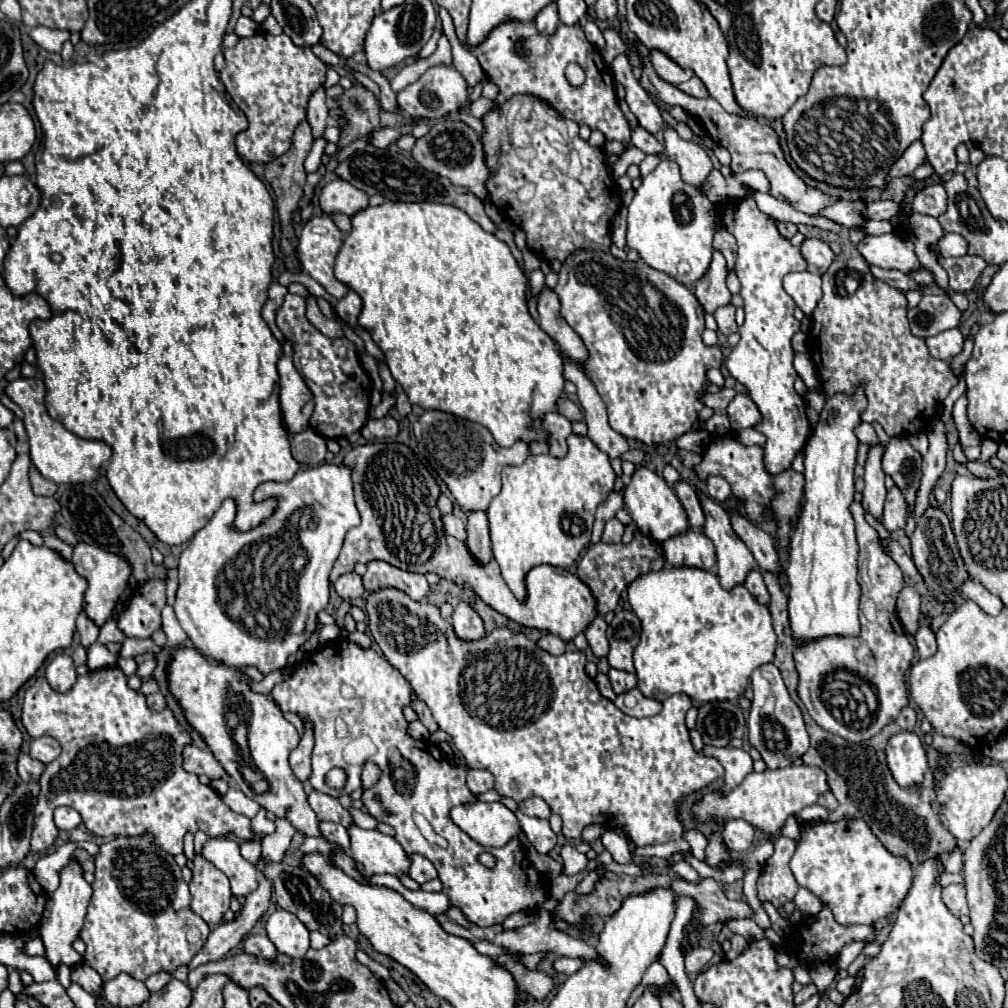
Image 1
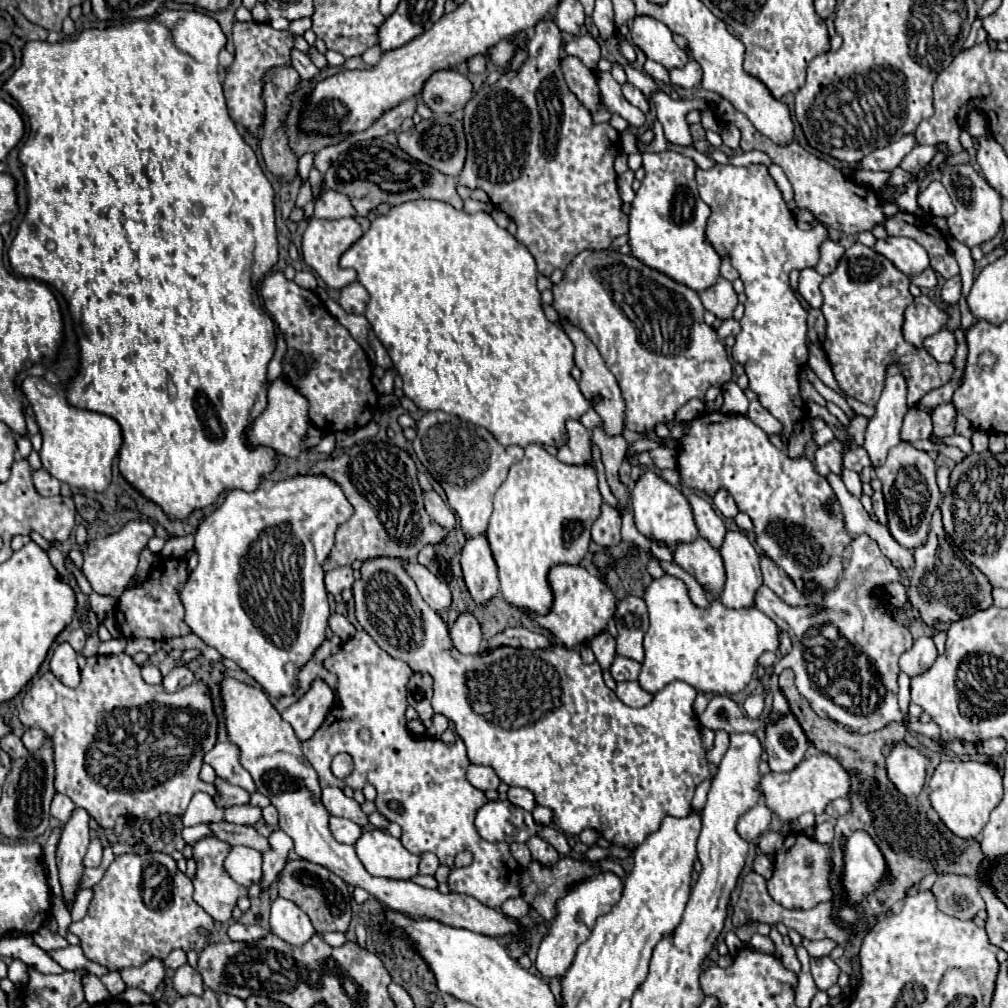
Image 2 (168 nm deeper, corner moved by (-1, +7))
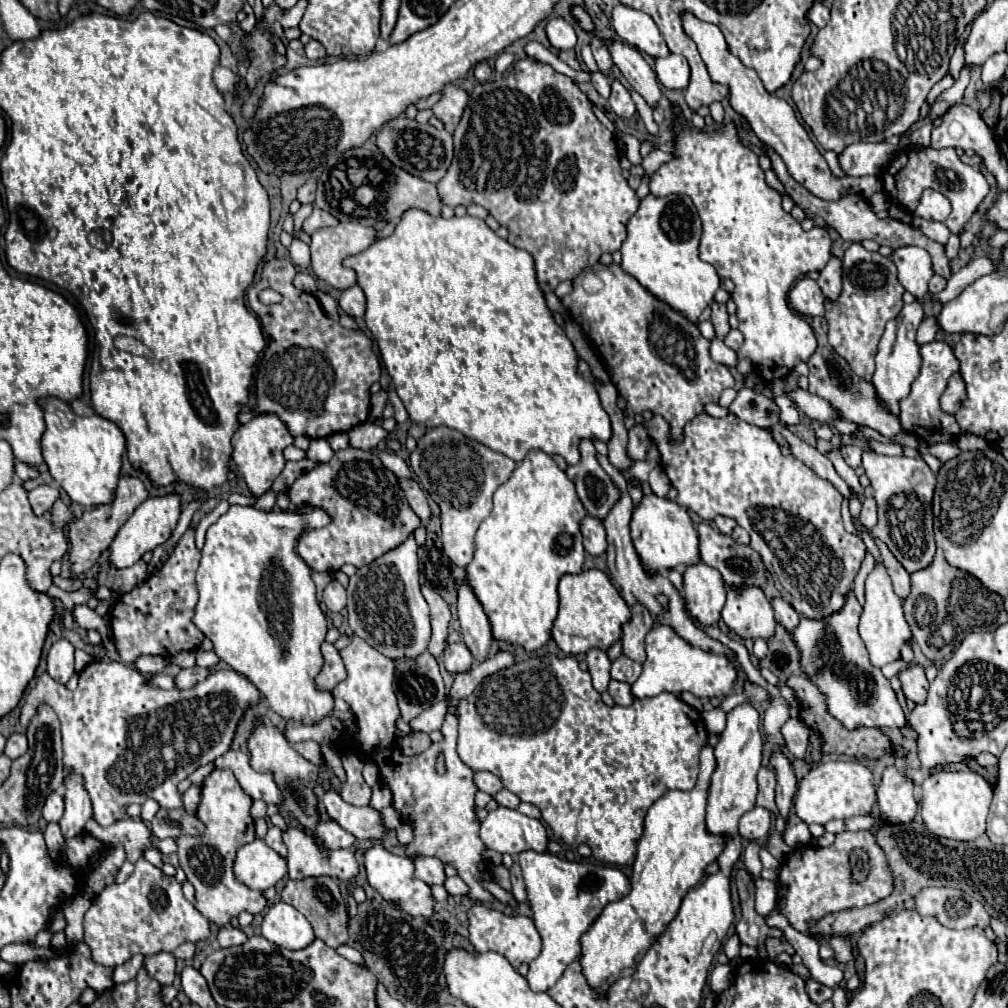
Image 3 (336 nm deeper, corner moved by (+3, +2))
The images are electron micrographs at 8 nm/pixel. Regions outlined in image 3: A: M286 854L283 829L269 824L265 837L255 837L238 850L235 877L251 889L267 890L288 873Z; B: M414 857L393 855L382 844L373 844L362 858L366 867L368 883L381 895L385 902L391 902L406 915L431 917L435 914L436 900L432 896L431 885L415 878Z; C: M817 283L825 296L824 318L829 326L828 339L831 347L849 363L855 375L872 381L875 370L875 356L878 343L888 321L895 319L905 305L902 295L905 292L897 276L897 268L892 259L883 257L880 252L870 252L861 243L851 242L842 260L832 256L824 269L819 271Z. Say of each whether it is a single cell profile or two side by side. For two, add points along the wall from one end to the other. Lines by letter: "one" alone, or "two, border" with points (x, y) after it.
A: two, border (263, 838), (271, 848), (284, 856)
B: one
C: two, border (841, 260), (841, 292), (835, 300), (825, 300)

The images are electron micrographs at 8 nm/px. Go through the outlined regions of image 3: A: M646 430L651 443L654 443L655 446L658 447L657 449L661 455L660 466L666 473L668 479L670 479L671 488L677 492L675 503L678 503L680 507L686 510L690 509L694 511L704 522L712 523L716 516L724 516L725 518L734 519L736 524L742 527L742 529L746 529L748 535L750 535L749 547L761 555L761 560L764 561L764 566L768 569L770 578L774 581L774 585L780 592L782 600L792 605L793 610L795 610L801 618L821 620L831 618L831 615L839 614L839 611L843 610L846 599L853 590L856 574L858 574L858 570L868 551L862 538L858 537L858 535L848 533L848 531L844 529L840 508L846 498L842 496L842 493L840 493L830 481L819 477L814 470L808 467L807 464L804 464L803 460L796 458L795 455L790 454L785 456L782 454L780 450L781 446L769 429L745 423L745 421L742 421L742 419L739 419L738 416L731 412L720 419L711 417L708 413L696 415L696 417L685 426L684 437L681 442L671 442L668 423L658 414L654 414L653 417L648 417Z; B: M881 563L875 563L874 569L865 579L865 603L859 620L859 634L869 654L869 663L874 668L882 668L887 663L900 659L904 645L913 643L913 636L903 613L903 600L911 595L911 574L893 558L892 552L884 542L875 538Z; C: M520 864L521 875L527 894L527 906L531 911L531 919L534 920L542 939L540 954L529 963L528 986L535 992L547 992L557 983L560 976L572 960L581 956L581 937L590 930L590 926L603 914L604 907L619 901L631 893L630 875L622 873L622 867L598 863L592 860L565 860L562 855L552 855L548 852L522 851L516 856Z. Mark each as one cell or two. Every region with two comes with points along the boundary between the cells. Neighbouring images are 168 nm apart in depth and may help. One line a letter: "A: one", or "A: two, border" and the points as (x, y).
A: one
B: two, border (881, 562), (889, 576), (893, 591), (902, 600)
C: one

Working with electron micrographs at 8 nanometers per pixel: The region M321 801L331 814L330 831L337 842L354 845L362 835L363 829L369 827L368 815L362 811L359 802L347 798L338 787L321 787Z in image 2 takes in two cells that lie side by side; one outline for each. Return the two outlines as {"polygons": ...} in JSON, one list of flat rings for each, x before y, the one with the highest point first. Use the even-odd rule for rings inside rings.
{"polygons":[[[321,787,321,801,331,816,348,818,363,829,369,827,368,815,362,811,359,802,354,798,347,798,338,787]],[[331,816,329,826,334,838,341,844,354,845,363,832,361,826,355,824,352,820,348,820,348,818,339,816]]]}

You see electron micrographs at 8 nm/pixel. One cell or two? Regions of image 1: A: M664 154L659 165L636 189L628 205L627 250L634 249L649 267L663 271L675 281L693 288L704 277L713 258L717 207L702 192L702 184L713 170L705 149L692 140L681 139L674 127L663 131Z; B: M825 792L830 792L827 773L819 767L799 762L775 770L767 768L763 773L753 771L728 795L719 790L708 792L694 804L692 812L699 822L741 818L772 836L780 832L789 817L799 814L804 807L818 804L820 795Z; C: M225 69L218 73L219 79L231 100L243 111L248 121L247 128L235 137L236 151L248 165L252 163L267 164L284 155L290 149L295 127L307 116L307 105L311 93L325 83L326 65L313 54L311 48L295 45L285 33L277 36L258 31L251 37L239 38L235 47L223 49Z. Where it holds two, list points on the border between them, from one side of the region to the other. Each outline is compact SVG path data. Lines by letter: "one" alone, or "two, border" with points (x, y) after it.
A: two, border (663, 157), (670, 158), (678, 166), (679, 174), (686, 182), (694, 184), (700, 189)
B: one
C: one

